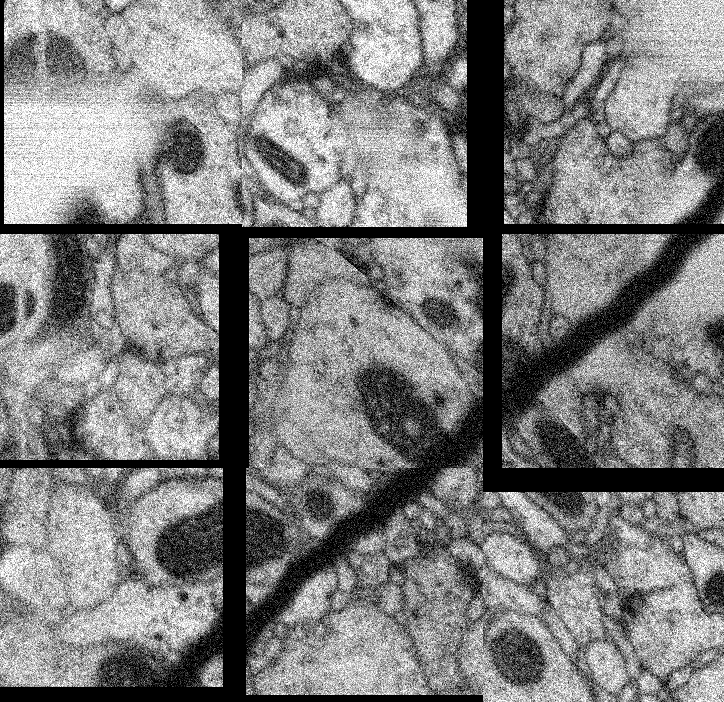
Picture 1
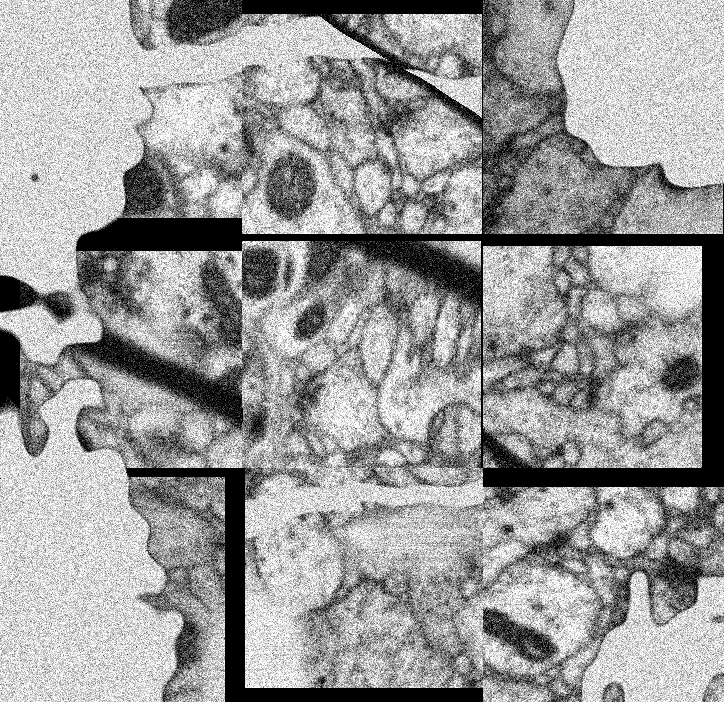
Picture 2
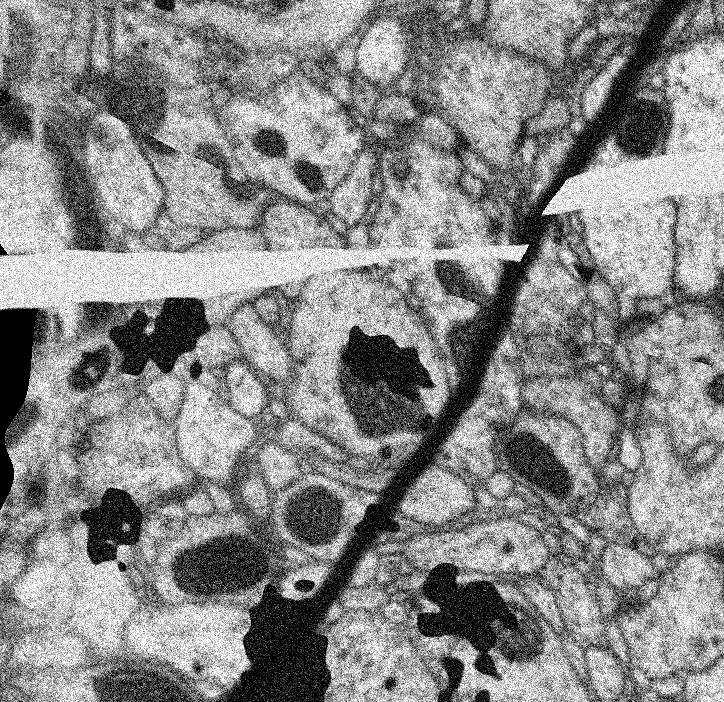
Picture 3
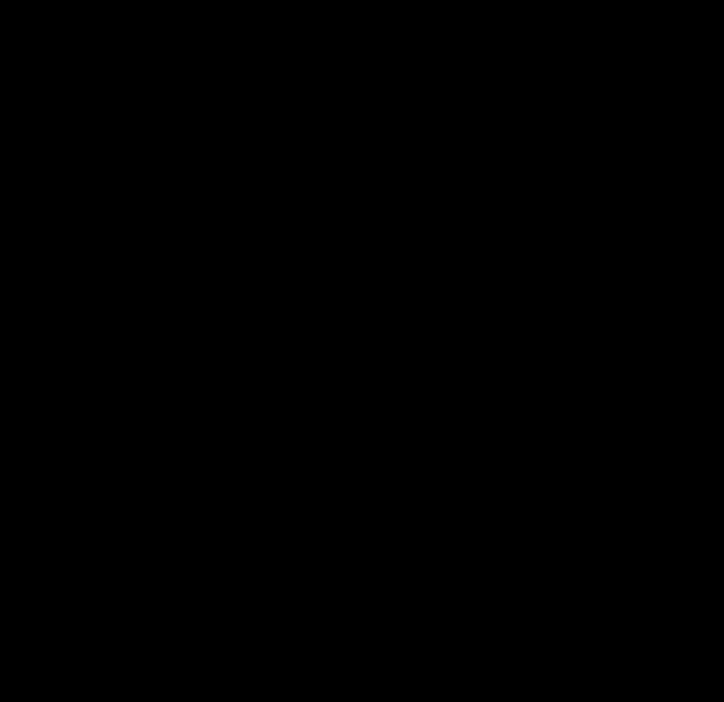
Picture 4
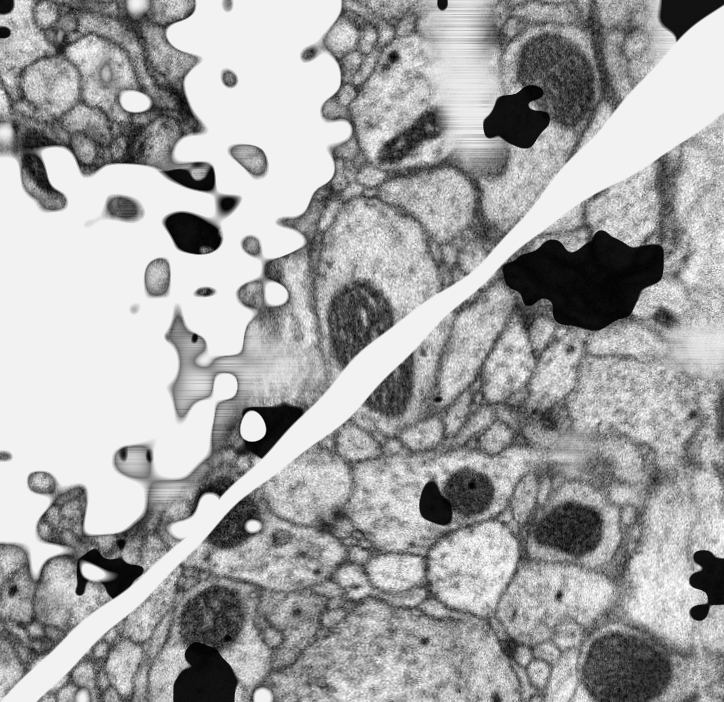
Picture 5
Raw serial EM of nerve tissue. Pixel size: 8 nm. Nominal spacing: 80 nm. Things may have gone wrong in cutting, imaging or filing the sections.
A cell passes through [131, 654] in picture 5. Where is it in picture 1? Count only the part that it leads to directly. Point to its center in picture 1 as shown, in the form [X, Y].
[607, 663]

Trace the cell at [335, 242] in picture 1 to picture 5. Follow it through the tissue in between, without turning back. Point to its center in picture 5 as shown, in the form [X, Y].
[440, 199]

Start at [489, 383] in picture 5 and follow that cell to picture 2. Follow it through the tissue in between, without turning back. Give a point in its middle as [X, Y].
[447, 333]

